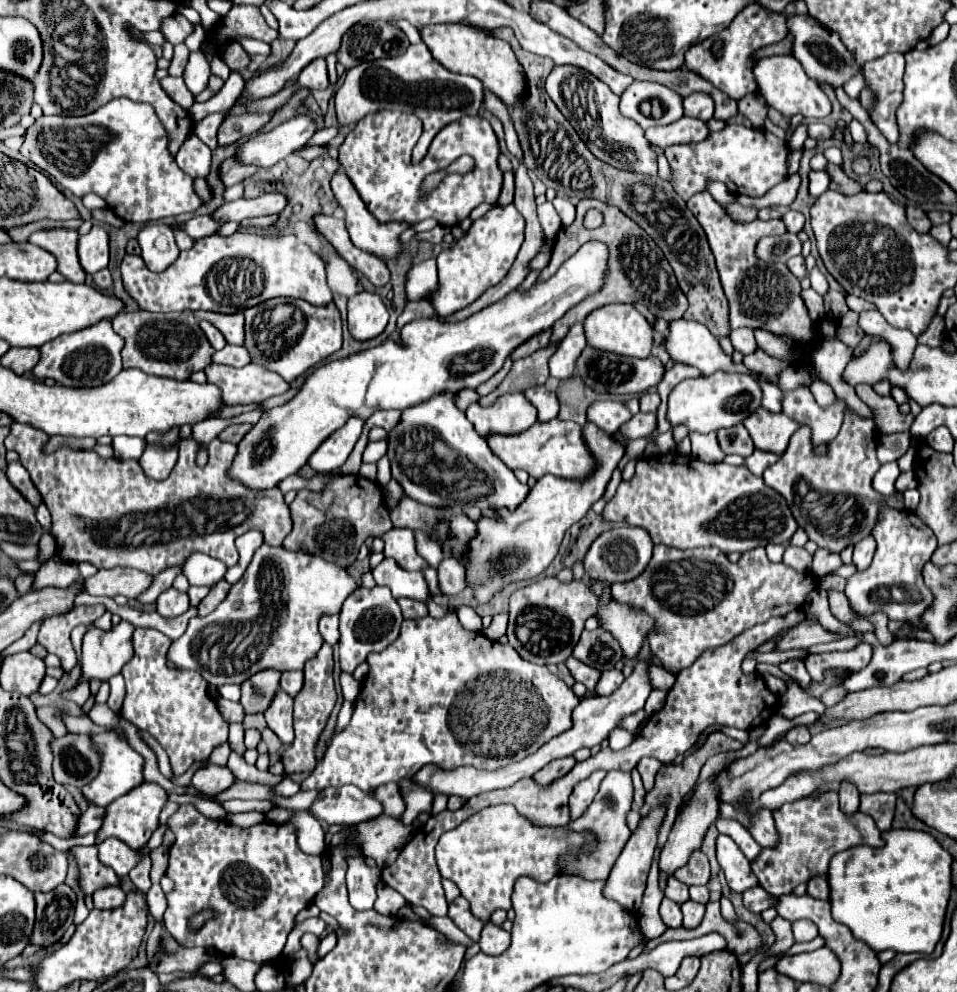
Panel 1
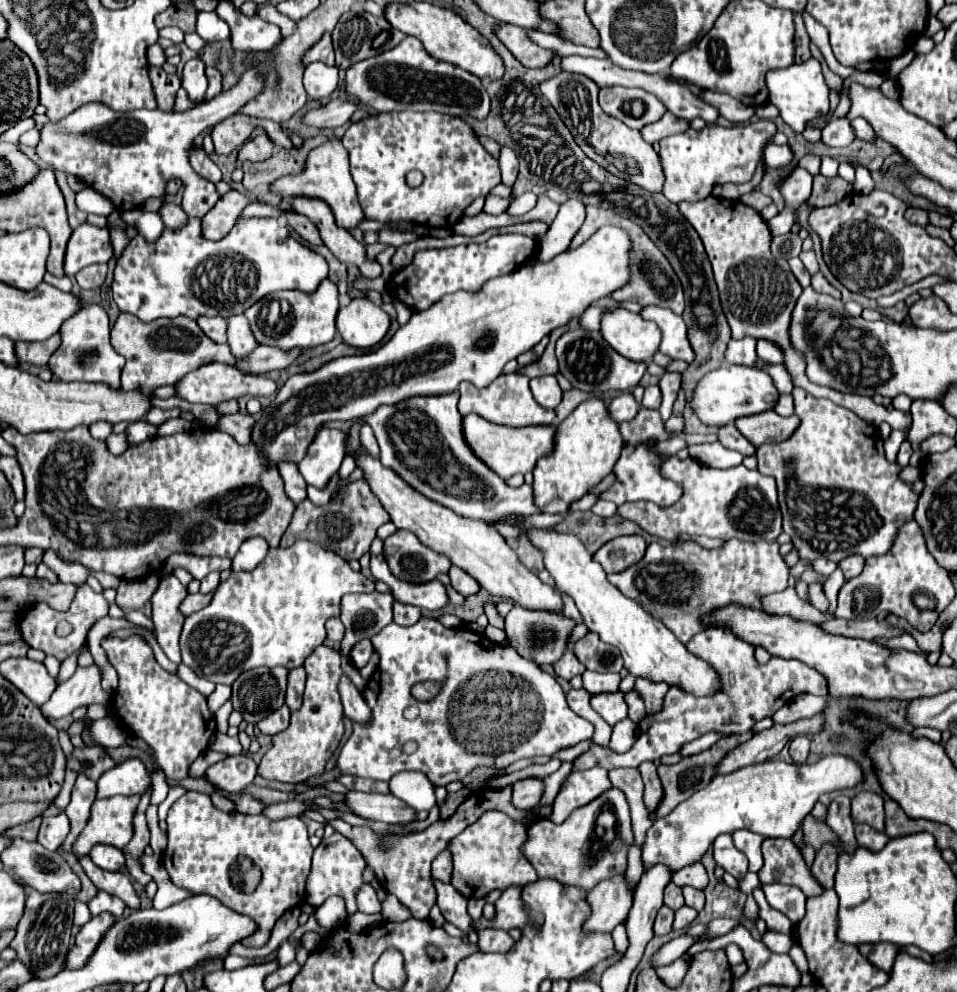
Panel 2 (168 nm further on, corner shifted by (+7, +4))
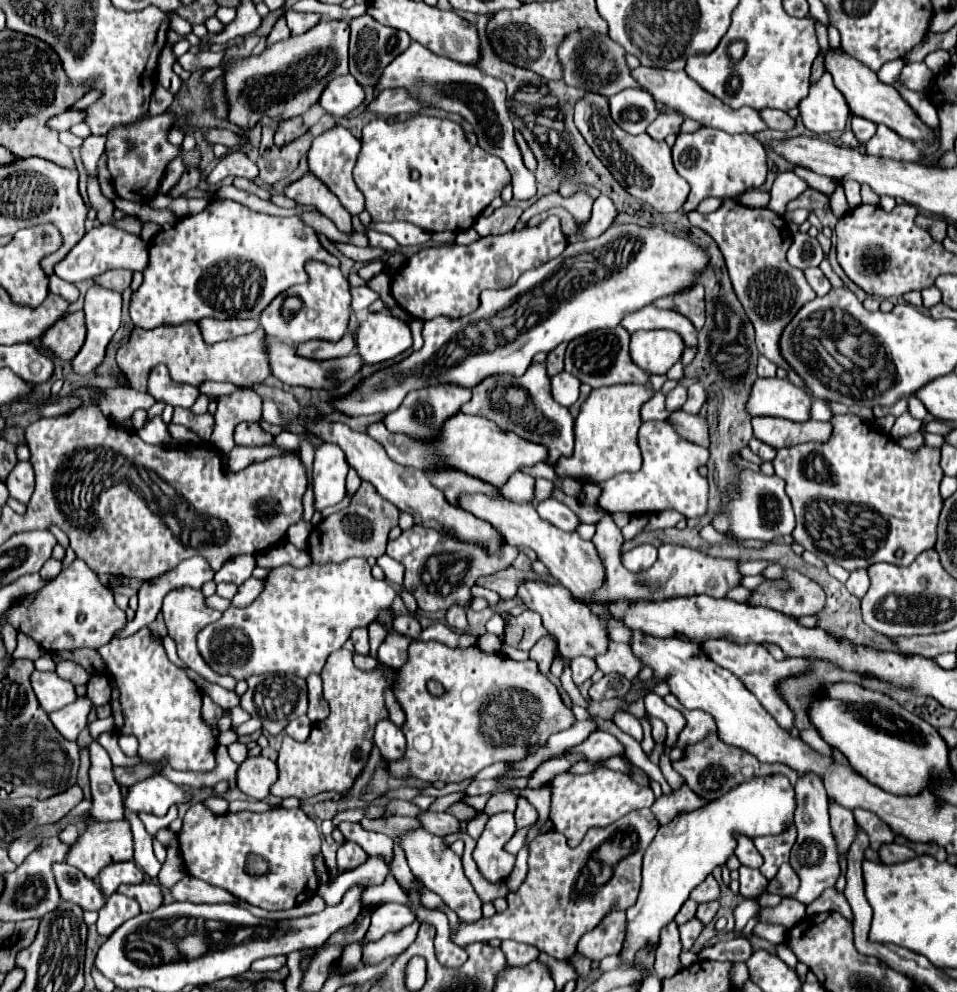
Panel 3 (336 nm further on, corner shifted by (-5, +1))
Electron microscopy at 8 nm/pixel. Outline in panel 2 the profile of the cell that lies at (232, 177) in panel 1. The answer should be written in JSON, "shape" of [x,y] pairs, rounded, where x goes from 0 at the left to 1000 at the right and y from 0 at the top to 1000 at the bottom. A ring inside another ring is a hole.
{"shape":[[[270,136],[265,142],[259,142],[251,154],[249,154],[249,166],[255,162],[276,162],[286,154],[286,144],[282,142],[280,136]]]}

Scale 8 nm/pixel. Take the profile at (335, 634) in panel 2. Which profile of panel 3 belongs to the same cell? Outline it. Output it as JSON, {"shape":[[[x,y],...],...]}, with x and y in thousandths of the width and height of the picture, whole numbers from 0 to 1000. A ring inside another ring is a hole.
{"shape":[[[382,633],[368,635],[366,645],[370,647],[370,653],[374,659],[385,659],[385,635]]]}

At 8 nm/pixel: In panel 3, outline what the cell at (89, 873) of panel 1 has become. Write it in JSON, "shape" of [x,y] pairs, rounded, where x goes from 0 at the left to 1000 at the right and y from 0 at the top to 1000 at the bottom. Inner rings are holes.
{"shape":[[[150,887],[146,891],[138,891],[138,893],[125,893],[123,899],[130,901],[130,903],[140,905],[146,911],[148,919],[159,919],[159,917],[163,917],[169,911],[169,897],[167,897],[167,893],[159,891],[155,887]]]}

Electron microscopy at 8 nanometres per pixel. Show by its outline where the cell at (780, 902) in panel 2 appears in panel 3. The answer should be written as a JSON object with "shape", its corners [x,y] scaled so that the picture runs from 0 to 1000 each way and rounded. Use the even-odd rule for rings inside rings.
{"shape":[[[848,778],[838,780],[832,788],[832,806],[834,806],[834,815],[830,821],[830,831],[834,837],[834,847],[828,853],[825,871],[836,883],[836,895],[830,903],[823,903],[823,905],[834,907],[840,913],[844,913],[863,895],[874,891],[874,885],[878,883],[878,871],[876,871],[876,861],[874,861],[874,849],[869,845],[867,831],[865,831],[865,800],[861,796],[859,784]]]}

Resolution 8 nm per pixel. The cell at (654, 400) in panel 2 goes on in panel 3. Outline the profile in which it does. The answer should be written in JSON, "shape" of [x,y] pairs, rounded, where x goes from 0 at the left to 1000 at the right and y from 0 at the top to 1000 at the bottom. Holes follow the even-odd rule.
{"shape":[[[711,387],[696,397],[696,411],[699,414],[712,412],[715,405],[717,405],[717,391],[711,389]]]}

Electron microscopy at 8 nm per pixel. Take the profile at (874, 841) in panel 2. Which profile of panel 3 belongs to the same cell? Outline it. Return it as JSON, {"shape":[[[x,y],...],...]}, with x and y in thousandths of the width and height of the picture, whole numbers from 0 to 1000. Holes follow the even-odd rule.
{"shape":[[[936,849],[932,851],[924,851],[920,853],[917,857],[917,863],[924,871],[936,871],[936,869],[945,869],[945,867],[951,867],[955,863],[955,857],[949,855],[949,853],[940,853]]]}

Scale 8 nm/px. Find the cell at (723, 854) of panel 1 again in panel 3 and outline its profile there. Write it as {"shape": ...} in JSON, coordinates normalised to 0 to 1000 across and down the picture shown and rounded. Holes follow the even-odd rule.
{"shape":[[[771,843],[771,853],[769,853],[767,861],[771,863],[773,871],[777,871],[782,875],[792,875],[796,871],[796,863],[782,843]]]}

